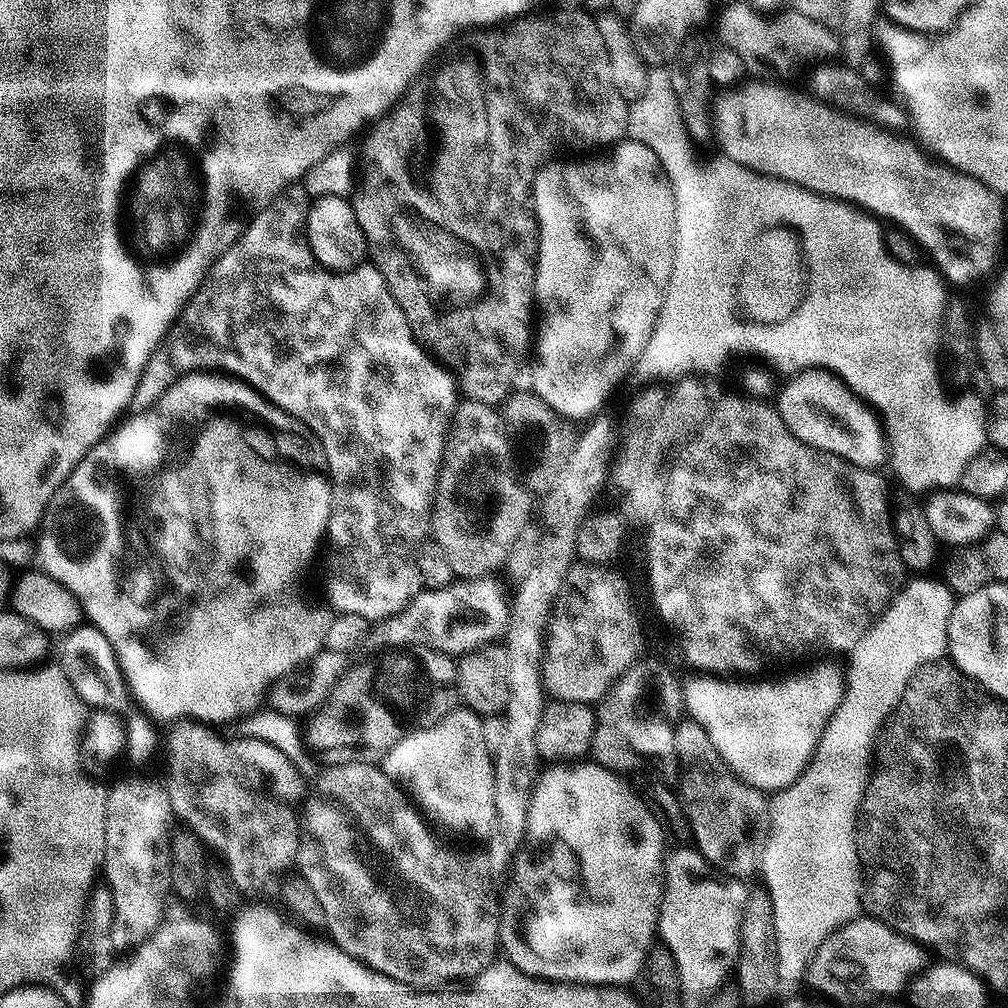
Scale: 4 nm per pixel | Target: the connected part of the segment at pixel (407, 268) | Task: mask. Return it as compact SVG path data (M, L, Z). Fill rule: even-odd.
M584 12L536 15L540 14L517 18L505 23L503 27L490 26L485 30L472 30L465 35L468 36L465 40L457 39L447 53L448 61L440 65L437 63L427 73L428 80L417 79L403 99L367 129L369 132L364 140L364 156L368 160L364 160L363 156L359 161L358 187L352 200L358 226L362 226L362 234L368 243L367 255L370 262L382 274L402 314L406 314L406 322L413 336L437 361L446 365L449 373L455 376L459 391L467 399L493 406L499 405L502 400L500 372L518 371L524 355L527 352L529 355L530 345L534 340L532 282L536 277L538 229L536 214L532 211L532 183L536 172L557 154L563 153L560 152L563 148L604 150L619 144L625 139L628 128L629 101L624 100L618 90L614 90L614 82L610 79L610 58L606 58L606 46L602 46L602 34L598 34L595 19Z

